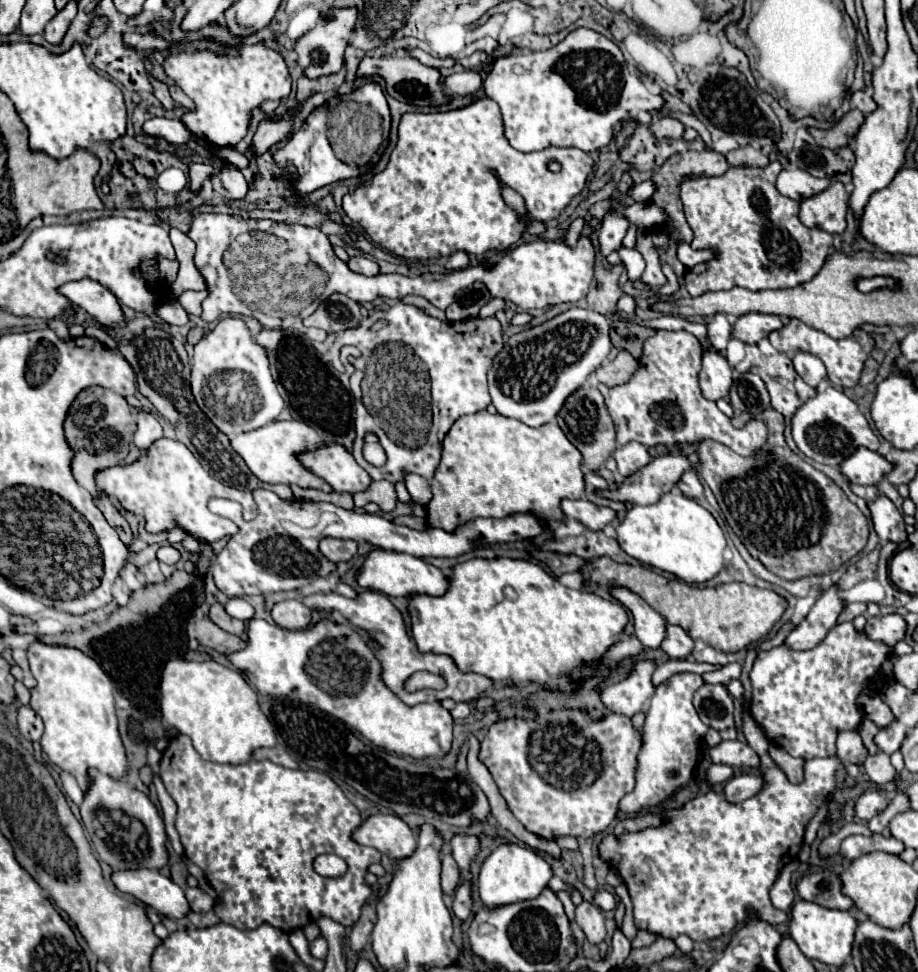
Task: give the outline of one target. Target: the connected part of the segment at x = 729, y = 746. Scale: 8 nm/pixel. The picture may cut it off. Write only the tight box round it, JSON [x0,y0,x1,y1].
[710,740,760,768]

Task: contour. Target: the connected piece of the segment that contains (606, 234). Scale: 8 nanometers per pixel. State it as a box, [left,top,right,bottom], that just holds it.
[598,210,630,256]

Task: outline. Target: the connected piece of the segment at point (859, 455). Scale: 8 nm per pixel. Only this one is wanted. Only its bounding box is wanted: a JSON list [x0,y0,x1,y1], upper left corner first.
[840,448,892,486]

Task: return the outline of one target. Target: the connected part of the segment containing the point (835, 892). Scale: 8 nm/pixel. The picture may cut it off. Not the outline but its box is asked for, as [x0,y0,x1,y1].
[798,870,852,910]

